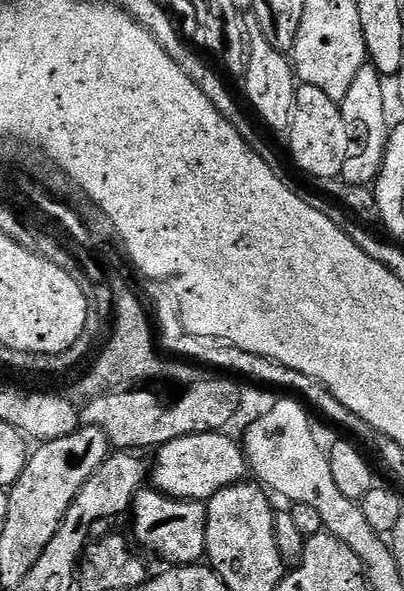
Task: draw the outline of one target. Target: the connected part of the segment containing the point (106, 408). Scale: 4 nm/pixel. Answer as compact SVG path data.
M203 377L198 383L191 383L175 403L165 407L150 389L118 391L114 395L99 395L85 405L87 424L98 427L108 437L111 448L157 449L168 441L176 441L189 435L203 435L209 431L221 432L229 423L235 422L242 400L239 384L230 379Z

